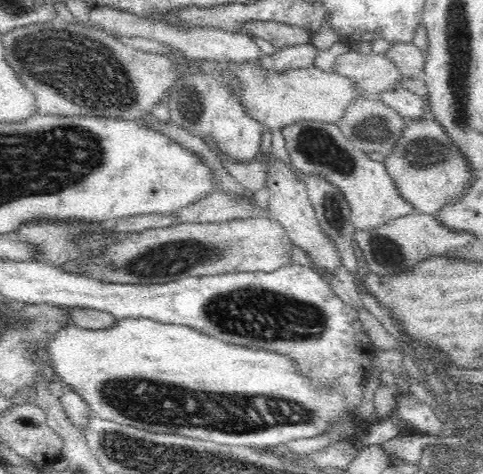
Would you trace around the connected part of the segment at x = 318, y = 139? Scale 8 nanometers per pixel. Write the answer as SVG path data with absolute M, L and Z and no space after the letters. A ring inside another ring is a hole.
M302 120L280 129L291 160L304 176L316 174L336 186L350 202L351 224L357 231L368 231L414 213L414 206L402 198L383 162L372 160L354 147L334 123Z

